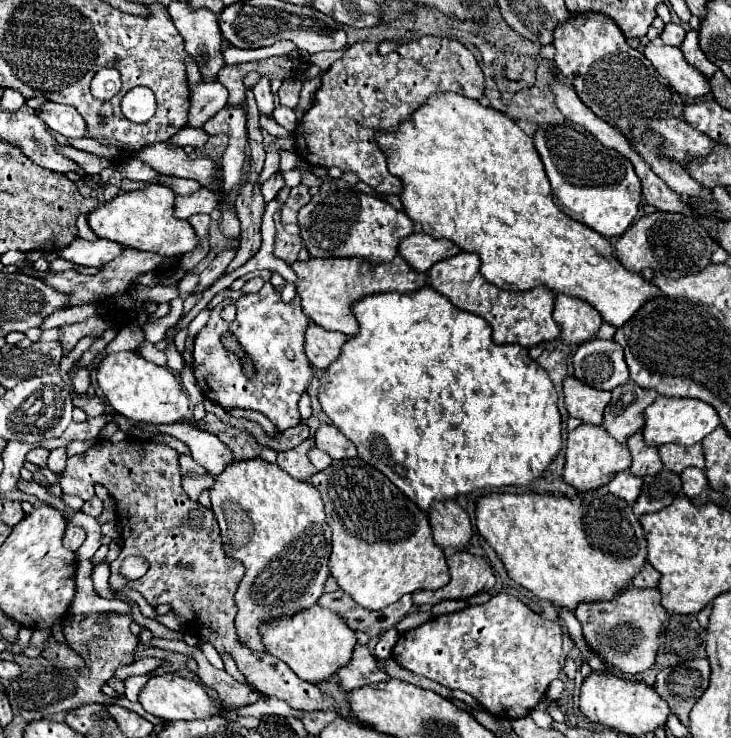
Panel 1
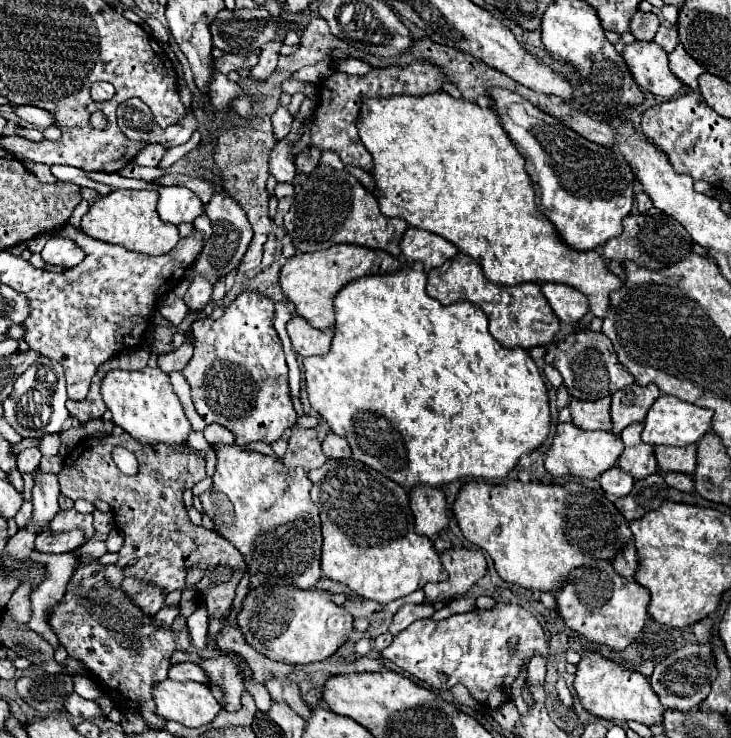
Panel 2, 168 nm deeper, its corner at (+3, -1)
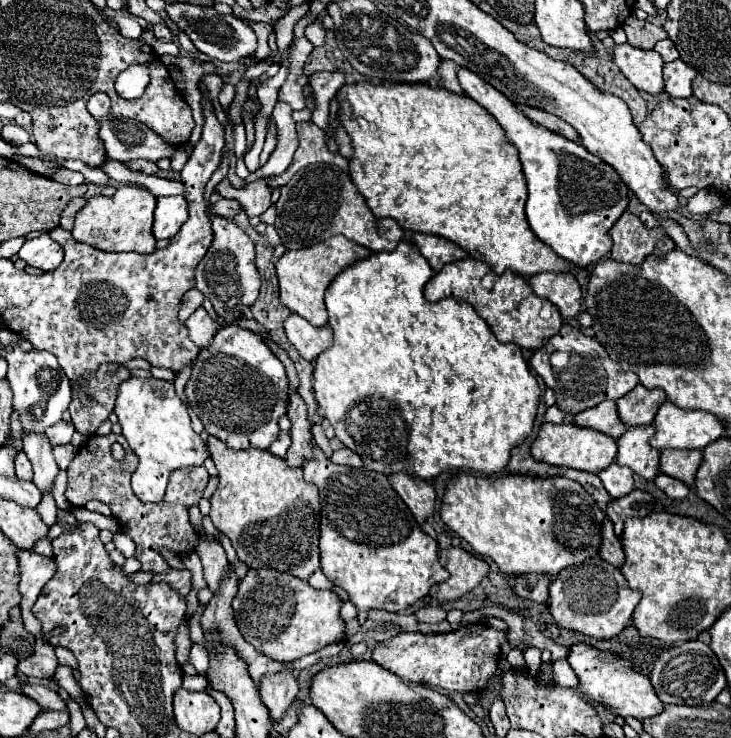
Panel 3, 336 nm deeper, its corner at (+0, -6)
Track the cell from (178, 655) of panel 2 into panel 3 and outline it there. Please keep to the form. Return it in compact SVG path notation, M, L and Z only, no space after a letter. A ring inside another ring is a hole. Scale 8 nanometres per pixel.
M187 618L183 620L183 624L179 626L179 632L177 632L177 638L175 638L175 644L177 644L177 662L183 666L189 662L189 650L191 650L191 638L189 638L189 628L187 628Z

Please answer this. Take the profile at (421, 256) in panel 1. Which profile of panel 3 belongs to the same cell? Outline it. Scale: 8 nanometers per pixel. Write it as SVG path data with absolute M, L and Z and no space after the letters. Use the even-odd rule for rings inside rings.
M413 234L411 242L419 248L435 272L439 272L447 262L455 262L467 256L467 252L457 244L433 234Z

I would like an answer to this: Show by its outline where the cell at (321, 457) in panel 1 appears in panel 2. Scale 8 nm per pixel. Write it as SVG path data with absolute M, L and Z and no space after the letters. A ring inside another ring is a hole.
M292 427L292 437L288 441L282 463L286 467L302 467L304 471L322 467L326 463L326 457L322 453L322 443L318 441L316 431Z

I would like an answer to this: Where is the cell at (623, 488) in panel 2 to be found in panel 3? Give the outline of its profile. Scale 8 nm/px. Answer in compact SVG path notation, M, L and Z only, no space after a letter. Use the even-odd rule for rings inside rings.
M615 462L609 468L601 470L599 478L611 498L623 498L629 492L633 492L633 488L635 488L633 486L633 470L625 468L625 466L617 466Z

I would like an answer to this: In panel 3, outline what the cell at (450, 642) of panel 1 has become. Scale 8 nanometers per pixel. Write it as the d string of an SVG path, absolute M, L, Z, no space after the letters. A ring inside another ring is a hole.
M483 622L467 624L445 634L399 632L391 640L377 644L373 650L373 660L409 682L421 682L425 686L455 690L461 694L481 692L497 674L503 640L507 640L507 632L493 630Z

